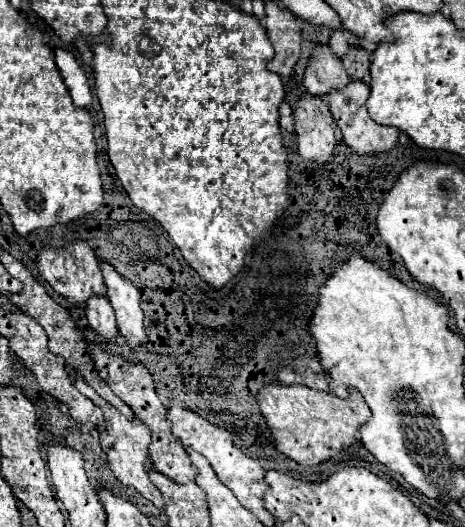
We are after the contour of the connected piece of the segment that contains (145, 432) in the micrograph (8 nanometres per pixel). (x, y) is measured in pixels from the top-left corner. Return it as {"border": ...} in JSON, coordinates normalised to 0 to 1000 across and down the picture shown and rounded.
{"border":[[[262,784],[245,787],[241,799],[228,799],[224,818],[215,818],[215,844],[224,856],[237,856],[232,879],[237,879],[237,890],[245,894],[245,901],[254,905],[254,913],[262,913],[267,920],[284,920],[297,935],[305,935],[305,943],[327,951],[348,970],[353,947],[348,947],[344,932],[335,928],[335,920],[323,917],[318,894],[314,894],[314,875],[323,871],[318,841],[323,841],[323,814],[310,803],[301,803],[301,795],[267,791]]]}

